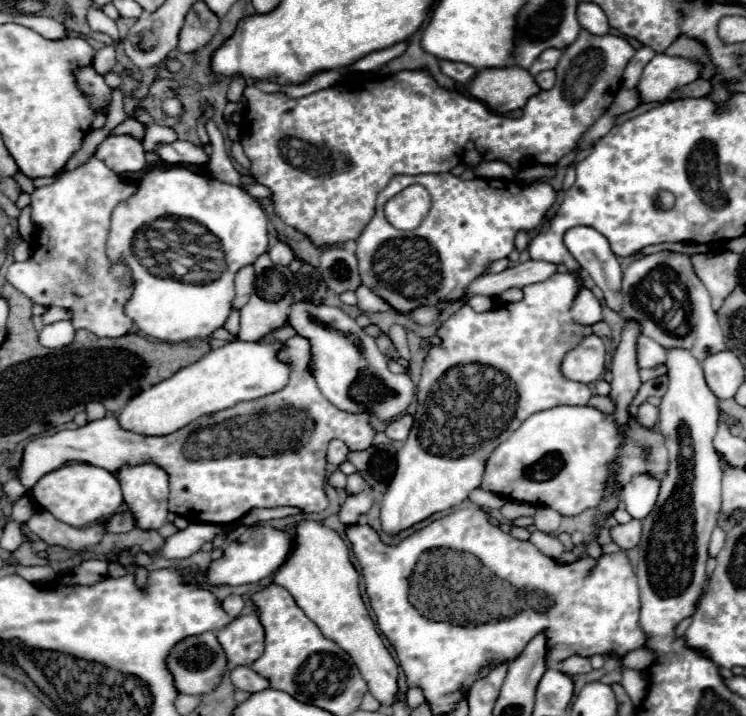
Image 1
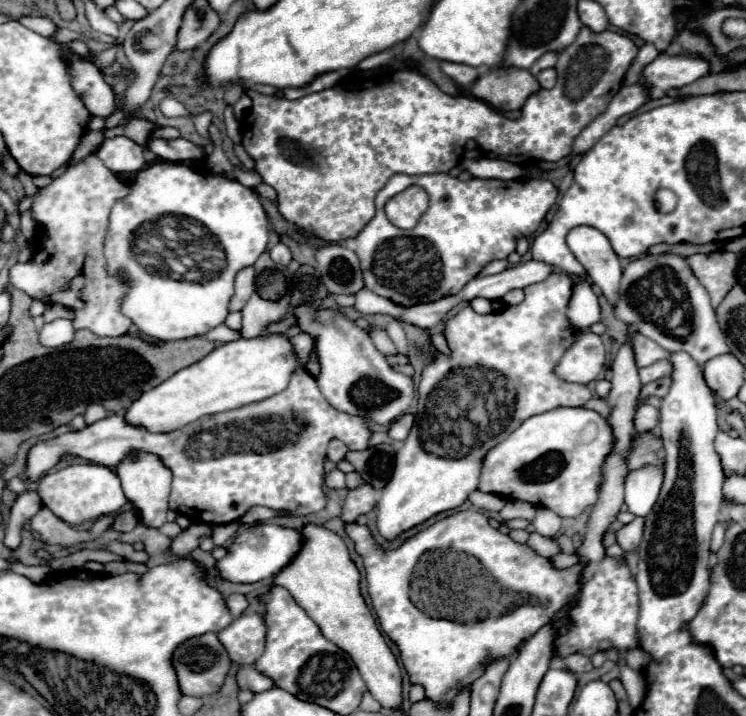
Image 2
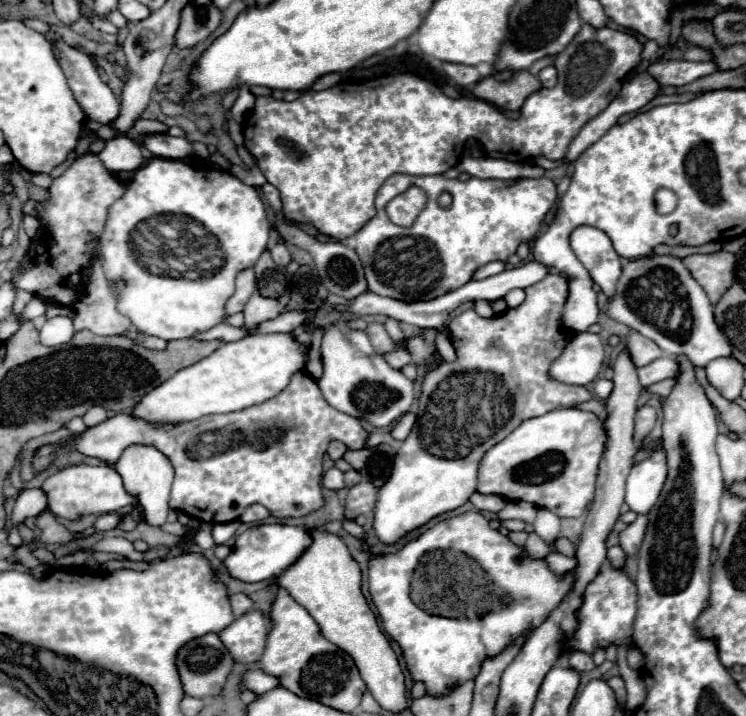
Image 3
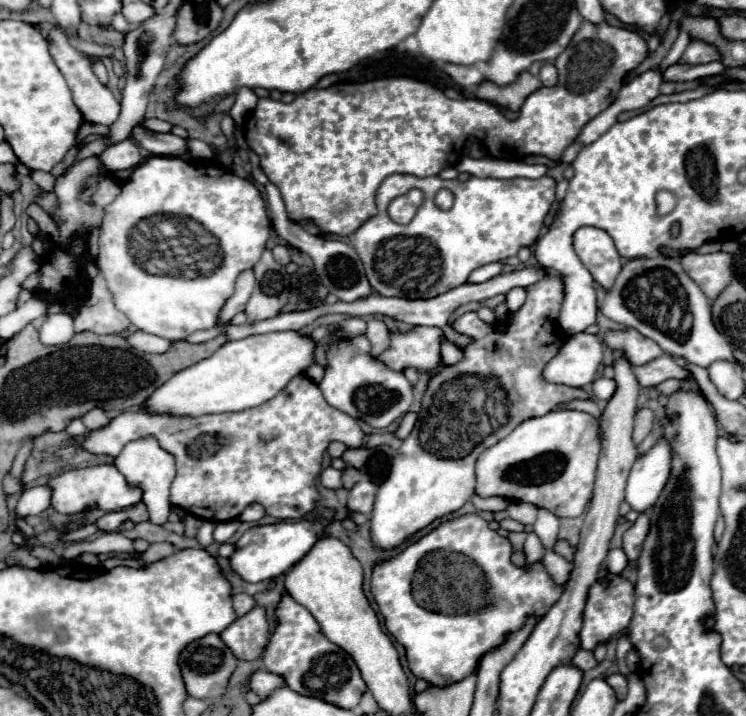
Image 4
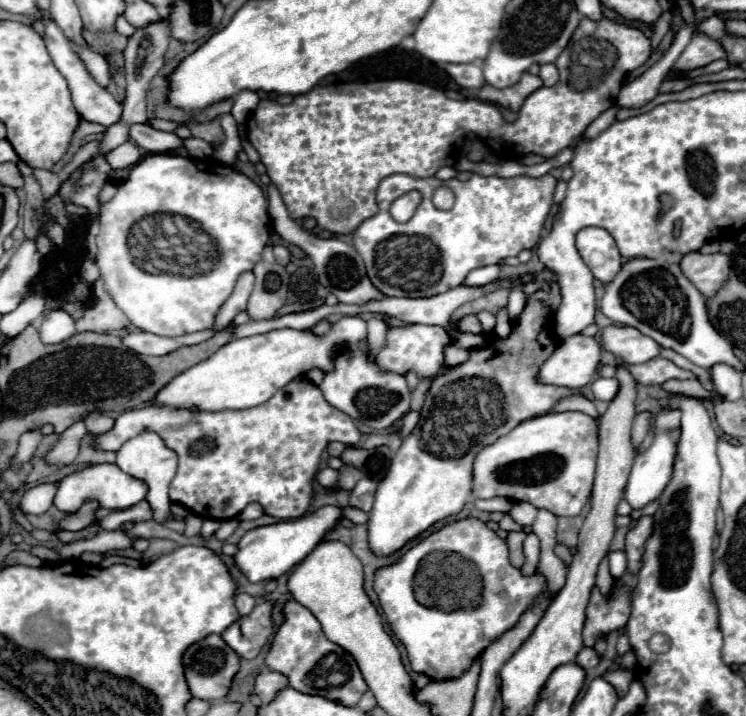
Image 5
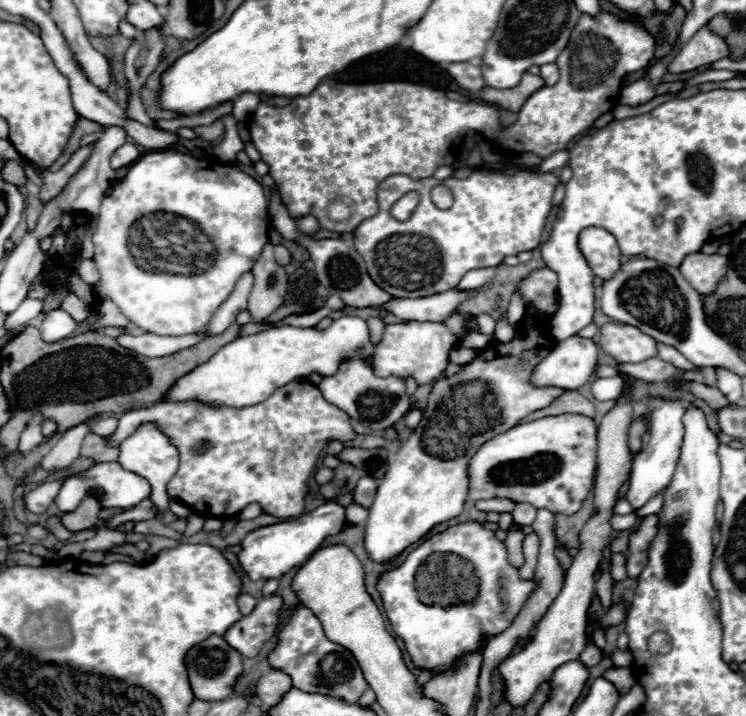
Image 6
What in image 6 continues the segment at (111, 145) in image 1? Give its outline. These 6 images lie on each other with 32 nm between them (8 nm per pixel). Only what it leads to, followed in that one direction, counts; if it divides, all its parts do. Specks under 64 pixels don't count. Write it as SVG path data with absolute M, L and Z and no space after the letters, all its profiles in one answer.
M124 144L120 146L114 154L112 154L112 168L122 168L122 166L130 166L136 158L140 156L140 150L136 148L136 144Z

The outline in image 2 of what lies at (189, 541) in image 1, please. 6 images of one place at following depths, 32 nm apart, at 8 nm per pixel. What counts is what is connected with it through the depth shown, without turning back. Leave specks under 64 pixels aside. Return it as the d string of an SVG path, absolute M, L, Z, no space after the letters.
M192 524L190 528L186 528L180 536L174 538L170 552L176 556L188 556L194 548L198 548L198 538L202 534L212 534L212 526L208 524Z

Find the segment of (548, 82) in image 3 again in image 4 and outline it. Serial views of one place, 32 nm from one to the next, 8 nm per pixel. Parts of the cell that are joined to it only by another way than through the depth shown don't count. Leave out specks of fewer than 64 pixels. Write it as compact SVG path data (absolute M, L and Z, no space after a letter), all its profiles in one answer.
M544 64L540 68L538 76L540 76L540 80L542 80L544 86L554 86L558 82L558 70L554 68L554 64Z

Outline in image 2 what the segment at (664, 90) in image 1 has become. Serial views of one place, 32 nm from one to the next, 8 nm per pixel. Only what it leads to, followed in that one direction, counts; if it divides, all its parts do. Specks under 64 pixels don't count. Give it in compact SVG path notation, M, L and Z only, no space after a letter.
M660 54L644 68L644 86L652 98L662 98L666 90L686 86L710 72L710 64L704 60L692 60L686 56Z

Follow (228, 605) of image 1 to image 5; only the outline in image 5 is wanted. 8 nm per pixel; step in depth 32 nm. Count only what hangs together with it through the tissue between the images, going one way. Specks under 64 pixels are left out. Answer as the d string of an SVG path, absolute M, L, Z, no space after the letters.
M238 594L236 596L236 608L238 608L240 616L246 616L248 612L252 612L254 604L256 604L256 600L250 594Z

